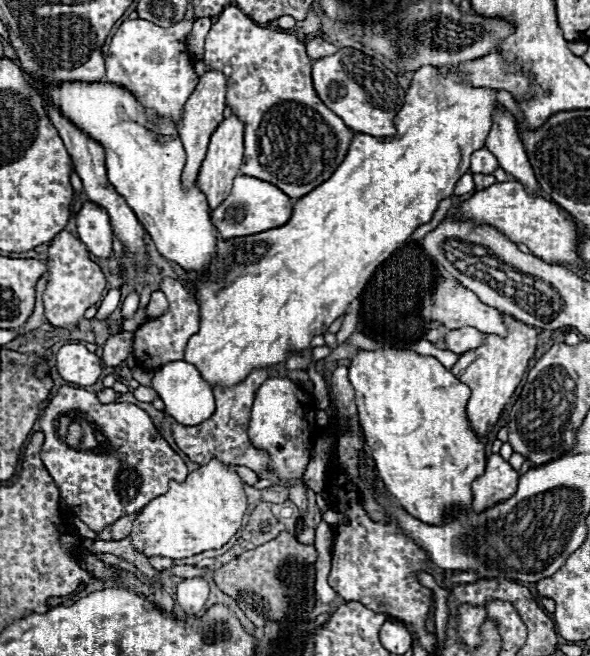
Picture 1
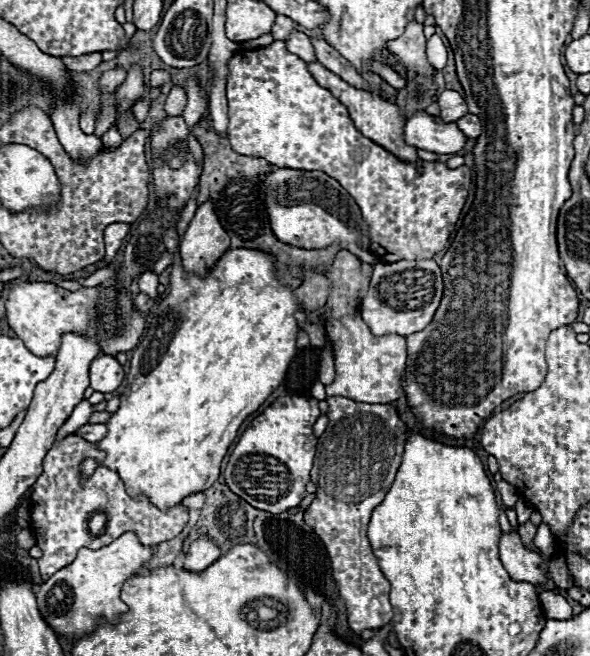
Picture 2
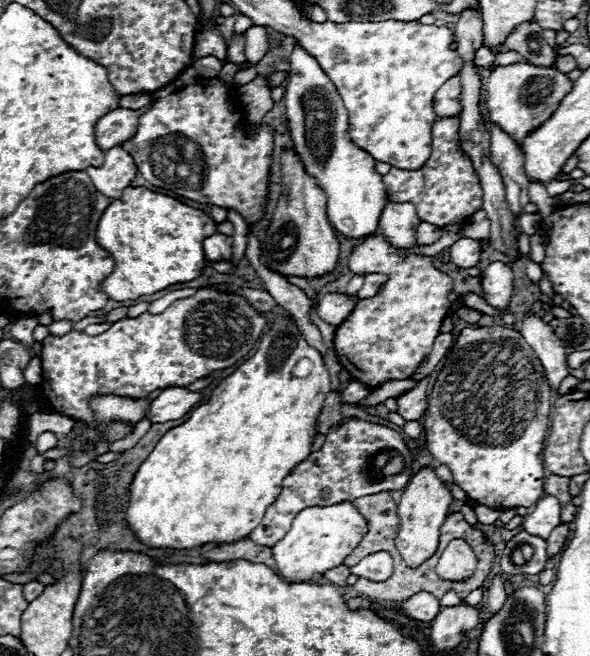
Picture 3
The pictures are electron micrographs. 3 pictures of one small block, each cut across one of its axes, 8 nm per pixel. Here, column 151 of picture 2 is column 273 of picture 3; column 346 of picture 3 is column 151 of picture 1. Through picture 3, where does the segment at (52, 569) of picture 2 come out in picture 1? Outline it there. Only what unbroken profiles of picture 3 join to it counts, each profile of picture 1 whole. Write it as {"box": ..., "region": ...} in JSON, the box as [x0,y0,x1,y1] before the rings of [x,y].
{"box":[40,386,188,534],"region":[[[62,386],[40,416],[40,430],[46,436],[40,456],[50,476],[58,484],[62,500],[66,500],[74,514],[98,534],[106,526],[112,526],[118,518],[142,510],[150,500],[168,492],[170,480],[182,482],[188,474],[182,456],[178,456],[158,434],[150,416],[144,410],[128,402],[100,404],[96,394],[82,388]]]}

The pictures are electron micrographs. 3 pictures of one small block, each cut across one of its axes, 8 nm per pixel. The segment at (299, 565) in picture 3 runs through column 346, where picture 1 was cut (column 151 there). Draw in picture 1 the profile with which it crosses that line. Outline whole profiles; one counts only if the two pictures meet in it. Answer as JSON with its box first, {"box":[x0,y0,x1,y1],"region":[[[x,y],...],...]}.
{"box":[130,458,246,560],"region":[[[212,458],[208,464],[190,472],[184,482],[172,480],[164,496],[154,498],[142,508],[130,534],[132,544],[146,556],[164,556],[172,560],[216,550],[240,530],[246,508],[246,482],[230,464]]]}

